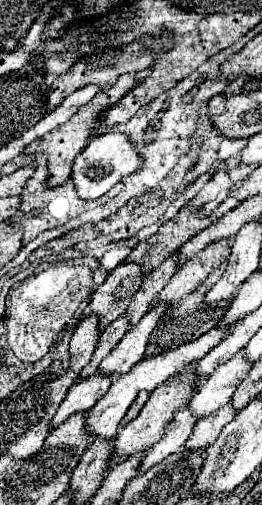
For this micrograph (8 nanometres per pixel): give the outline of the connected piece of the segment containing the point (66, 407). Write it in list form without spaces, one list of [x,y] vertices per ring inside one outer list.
[[[95,374],[95,376],[89,376],[87,380],[83,382],[75,382],[65,400],[61,402],[61,406],[57,408],[53,420],[51,420],[51,426],[59,426],[61,422],[65,422],[71,414],[77,414],[77,412],[87,412],[93,408],[93,404],[109,390],[113,378],[111,376],[101,376],[101,374]]]

